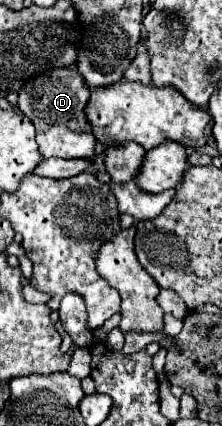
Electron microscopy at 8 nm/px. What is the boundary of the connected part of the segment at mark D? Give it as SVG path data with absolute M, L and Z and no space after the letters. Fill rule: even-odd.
M57 67L45 71L37 77L27 79L19 89L17 107L25 117L29 117L37 129L37 145L45 159L89 159L93 157L95 137L91 133L91 125L85 115L85 107L89 101L89 87L75 67Z

